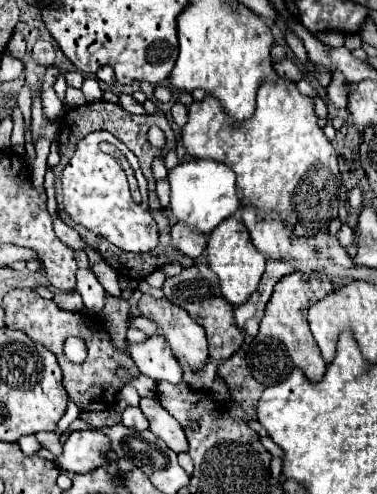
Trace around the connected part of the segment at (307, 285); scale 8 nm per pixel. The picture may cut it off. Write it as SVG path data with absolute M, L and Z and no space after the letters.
M301 273L285 275L275 285L275 291L267 303L267 309L265 309L265 317L259 325L259 333L253 339L253 345L247 347L249 349L247 351L247 365L253 373L253 377L261 385L269 387L269 385L281 383L293 369L301 369L311 383L317 383L323 379L327 365L321 359L319 347L309 331L307 311L309 311L309 305L321 301L325 295L329 295L333 291L334 284L329 279L315 277L303 281Z

